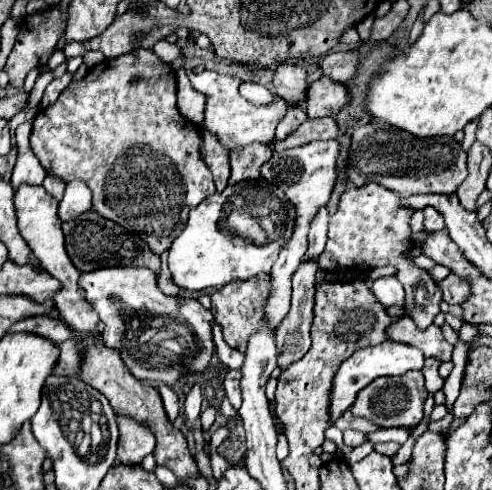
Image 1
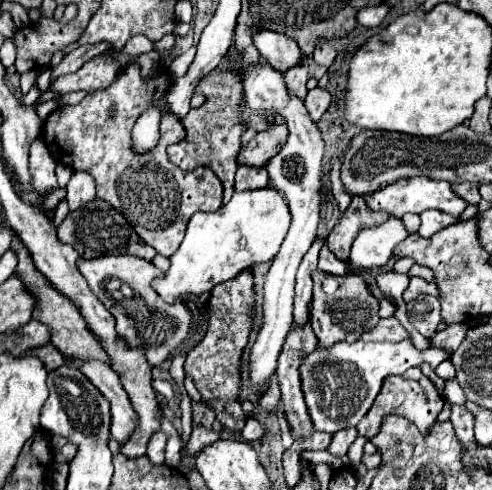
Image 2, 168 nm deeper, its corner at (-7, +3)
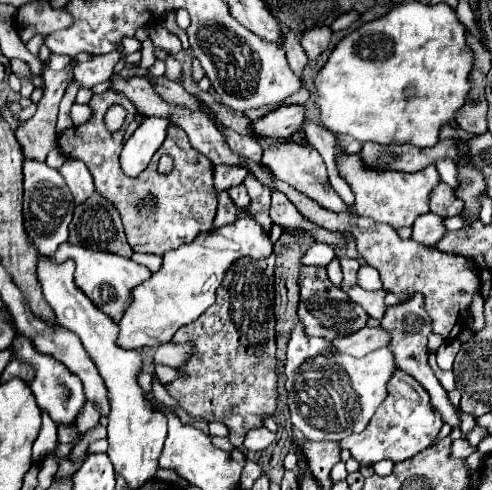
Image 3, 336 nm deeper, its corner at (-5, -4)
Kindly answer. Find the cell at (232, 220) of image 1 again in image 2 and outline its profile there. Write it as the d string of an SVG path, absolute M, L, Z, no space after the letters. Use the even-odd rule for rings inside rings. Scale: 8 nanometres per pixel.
M274 187L234 193L232 199L214 213L196 213L188 223L186 237L170 257L170 269L152 281L152 289L170 305L186 295L204 295L216 283L230 281L246 267L270 261L290 227L290 211Z

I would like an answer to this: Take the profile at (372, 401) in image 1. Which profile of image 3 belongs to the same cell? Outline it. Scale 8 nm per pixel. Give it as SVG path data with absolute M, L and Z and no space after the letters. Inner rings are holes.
M398 370L388 382L386 400L378 406L366 430L360 434L348 436L346 440L340 442L340 446L348 448L352 452L352 458L364 466L372 466L374 462L384 458L392 462L400 462L422 452L426 446L432 446L442 424L444 424L442 416L430 406L428 392L412 376Z

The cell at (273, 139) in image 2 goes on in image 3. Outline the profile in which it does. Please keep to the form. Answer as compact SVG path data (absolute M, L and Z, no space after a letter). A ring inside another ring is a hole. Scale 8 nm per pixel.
M226 164L214 166L214 186L216 186L216 190L228 190L236 184L242 184L244 176L248 176L246 168L238 166L238 164L234 164L234 166L226 166Z

